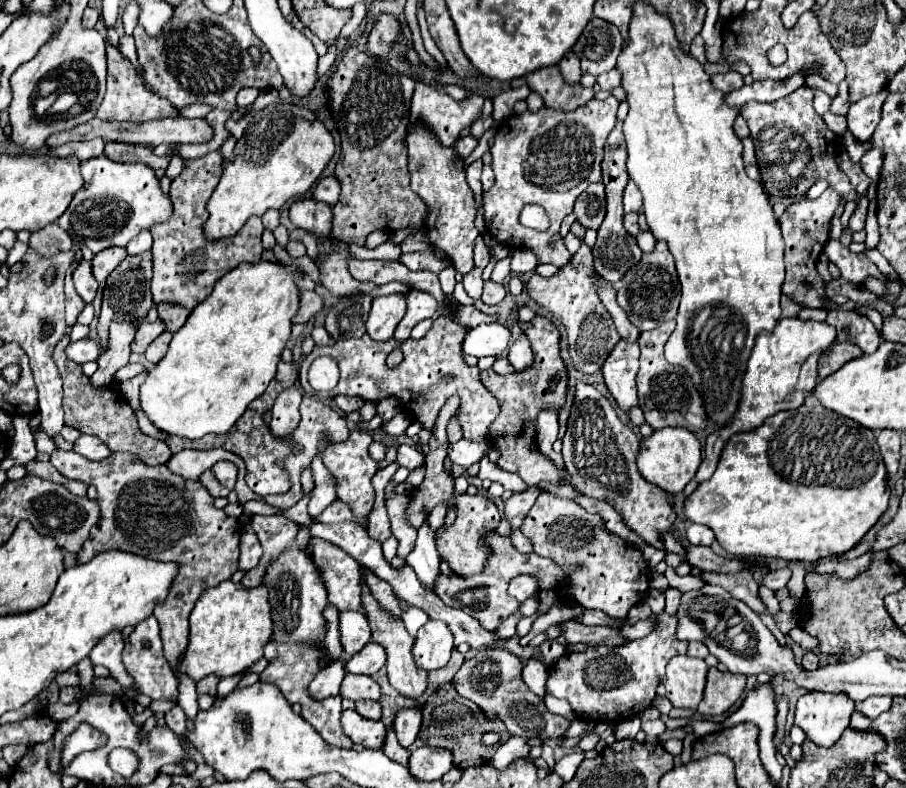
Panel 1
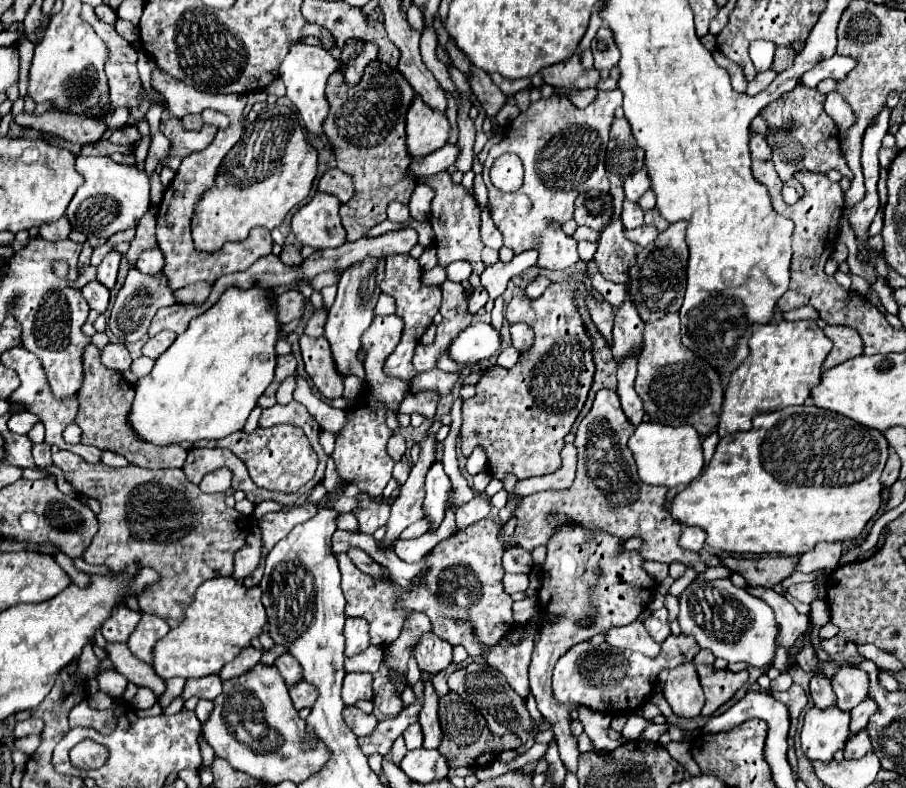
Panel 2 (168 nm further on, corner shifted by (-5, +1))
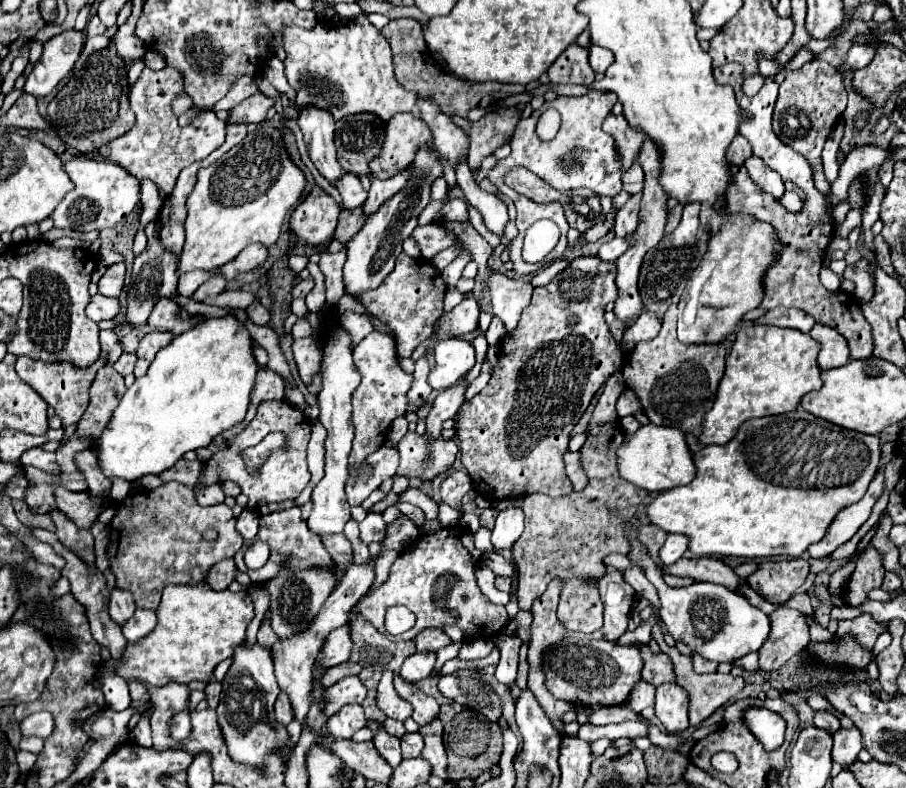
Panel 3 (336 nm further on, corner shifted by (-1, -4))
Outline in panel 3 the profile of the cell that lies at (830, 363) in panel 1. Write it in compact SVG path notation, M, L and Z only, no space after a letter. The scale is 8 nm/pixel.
M814 324L814 328L810 330L810 336L822 344L822 350L818 354L820 370L836 368L850 360L846 338L842 338L842 334L838 334L836 330L830 330L830 326Z

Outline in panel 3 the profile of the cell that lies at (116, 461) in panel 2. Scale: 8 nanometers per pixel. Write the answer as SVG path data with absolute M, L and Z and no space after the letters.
M115 478L112 481L112 488L109 492L109 497L116 501L121 502L129 493L131 483L121 478Z

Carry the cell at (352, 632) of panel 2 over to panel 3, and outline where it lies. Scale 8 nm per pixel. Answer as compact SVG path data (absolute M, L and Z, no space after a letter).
M340 626L336 630L332 630L320 650L318 656L318 664L322 668L330 668L336 664L342 664L350 658L350 628L348 626Z

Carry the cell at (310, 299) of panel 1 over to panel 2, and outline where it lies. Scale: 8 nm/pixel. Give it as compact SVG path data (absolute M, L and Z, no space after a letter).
M294 289L278 295L276 301L278 301L278 321L282 321L282 325L300 319L310 303L300 291L294 291Z

